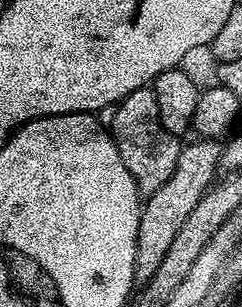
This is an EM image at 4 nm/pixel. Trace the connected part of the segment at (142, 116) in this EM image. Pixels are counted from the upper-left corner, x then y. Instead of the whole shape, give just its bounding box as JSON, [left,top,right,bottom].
[109,87,181,197]

